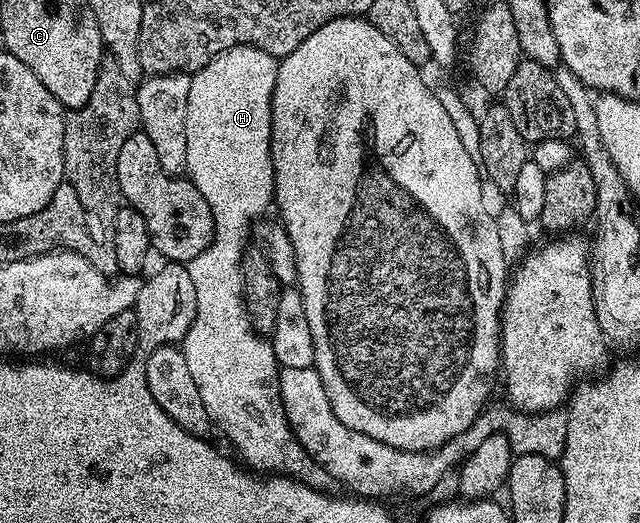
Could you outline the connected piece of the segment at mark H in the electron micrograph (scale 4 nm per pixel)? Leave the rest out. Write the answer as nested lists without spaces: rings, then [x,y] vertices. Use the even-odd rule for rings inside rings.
[[[236,45],[234,49],[228,49],[225,53],[220,53],[215,59],[211,59],[211,63],[207,63],[199,72],[191,76],[191,95],[187,95],[187,177],[188,180],[192,181],[193,186],[197,188],[199,195],[203,195],[203,199],[207,199],[207,203],[211,207],[211,215],[213,216],[213,241],[199,255],[195,255],[195,259],[187,262],[192,286],[195,287],[197,314],[195,315],[194,322],[191,323],[190,330],[187,331],[184,340],[181,341],[179,348],[185,354],[187,368],[191,371],[191,375],[195,378],[195,383],[199,387],[199,399],[203,399],[203,407],[207,407],[207,415],[210,422],[216,428],[218,425],[225,432],[226,439],[241,452],[242,458],[240,457],[240,460],[250,470],[256,471],[261,475],[289,477],[293,481],[298,481],[307,487],[319,490],[320,493],[332,494],[338,488],[337,480],[327,471],[323,471],[323,467],[319,467],[319,463],[315,463],[311,459],[311,455],[299,443],[296,433],[293,432],[293,426],[289,424],[289,420],[285,414],[285,408],[281,402],[279,379],[277,378],[279,366],[277,364],[277,356],[273,350],[272,340],[266,339],[254,329],[250,317],[246,313],[246,294],[243,292],[243,258],[241,259],[241,252],[244,251],[245,240],[249,237],[249,220],[252,217],[259,216],[268,205],[270,208],[271,202],[275,197],[273,191],[273,160],[269,152],[271,151],[271,131],[273,130],[273,124],[271,123],[271,103],[273,102],[273,88],[275,87],[275,79],[277,78],[278,64],[278,58],[267,55],[267,51],[259,51],[250,45]]]

